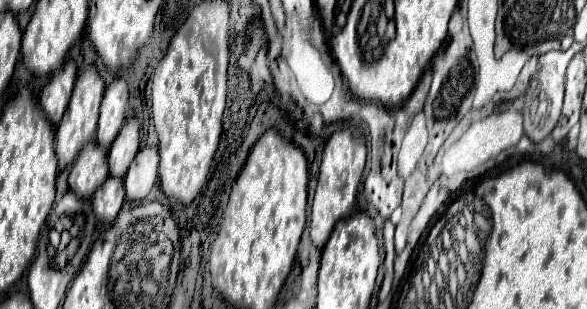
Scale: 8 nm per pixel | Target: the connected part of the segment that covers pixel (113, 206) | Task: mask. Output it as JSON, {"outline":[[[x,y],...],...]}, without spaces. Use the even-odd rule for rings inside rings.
{"outline":[[[107,177],[101,189],[93,195],[93,211],[97,213],[99,221],[113,221],[125,201],[125,187],[123,179]]]}

